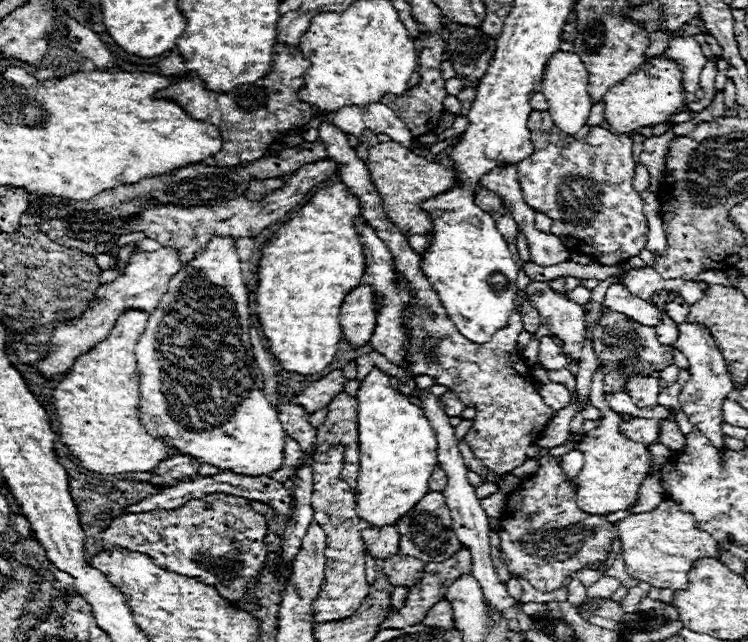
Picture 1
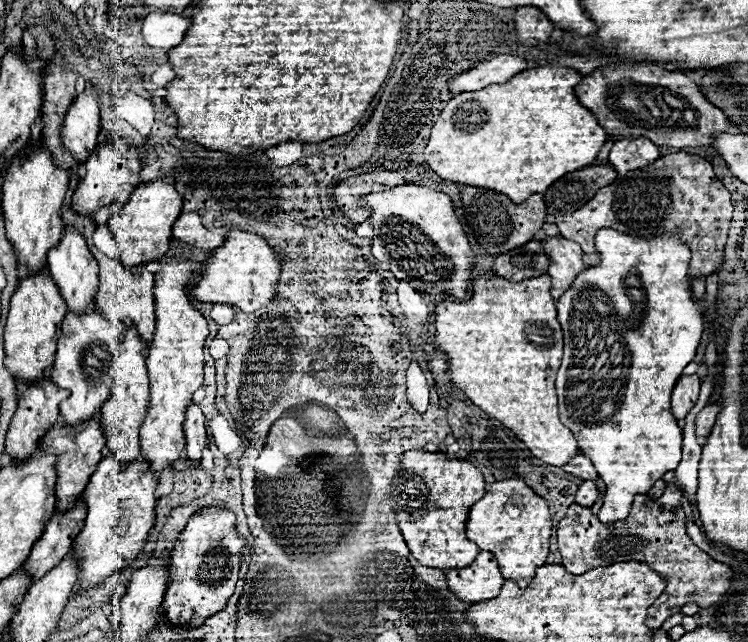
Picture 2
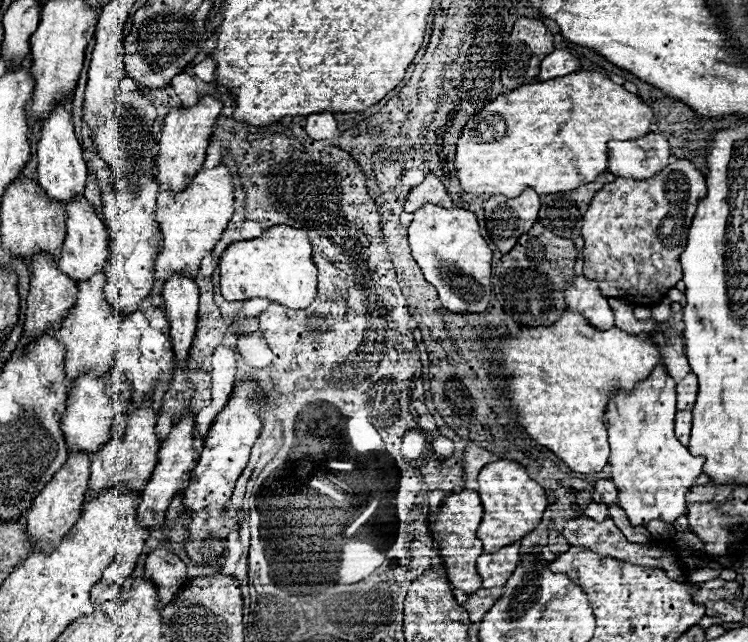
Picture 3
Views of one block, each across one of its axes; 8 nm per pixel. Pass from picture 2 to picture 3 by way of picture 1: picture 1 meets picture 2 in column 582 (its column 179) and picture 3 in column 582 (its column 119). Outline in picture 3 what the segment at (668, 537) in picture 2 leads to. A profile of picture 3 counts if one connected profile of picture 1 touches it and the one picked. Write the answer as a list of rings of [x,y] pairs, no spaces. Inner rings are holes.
[[[586,516],[574,518],[566,524],[564,536],[570,542],[570,546],[582,546],[600,556],[612,556],[620,562],[646,568],[660,566],[660,560],[652,560],[652,546],[644,548],[628,542],[616,528],[612,518],[606,518],[604,522],[596,522]]]

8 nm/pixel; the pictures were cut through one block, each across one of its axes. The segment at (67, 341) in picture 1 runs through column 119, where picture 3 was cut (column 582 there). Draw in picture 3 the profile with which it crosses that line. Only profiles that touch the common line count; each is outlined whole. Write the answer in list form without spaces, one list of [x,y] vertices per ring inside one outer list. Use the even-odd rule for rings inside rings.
[[[576,276],[566,290],[566,304],[570,312],[580,312],[590,326],[598,330],[608,330],[614,326],[614,312],[608,300],[600,294],[596,282]]]

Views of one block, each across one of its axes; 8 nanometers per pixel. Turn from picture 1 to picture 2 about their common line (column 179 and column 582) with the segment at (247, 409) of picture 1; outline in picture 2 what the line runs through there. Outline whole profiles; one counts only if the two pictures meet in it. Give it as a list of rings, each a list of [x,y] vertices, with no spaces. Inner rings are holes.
[[[602,228],[596,234],[596,250],[600,252],[602,264],[586,268],[574,280],[570,290],[566,290],[564,296],[556,302],[558,320],[560,320],[562,332],[564,332],[564,356],[562,356],[558,376],[556,376],[556,390],[558,390],[558,400],[560,400],[560,420],[564,422],[564,426],[568,426],[572,430],[582,454],[592,460],[594,468],[598,470],[600,478],[606,482],[606,488],[608,488],[608,492],[604,496],[604,506],[600,508],[598,518],[604,522],[618,522],[618,520],[624,520],[628,516],[632,500],[636,494],[648,494],[648,490],[654,486],[656,480],[660,480],[666,472],[676,470],[676,466],[680,464],[682,428],[678,426],[676,418],[670,412],[670,394],[672,394],[676,380],[682,376],[682,370],[692,362],[692,358],[696,354],[700,336],[704,332],[704,320],[702,320],[702,308],[690,296],[690,282],[686,278],[688,262],[690,262],[690,250],[680,240],[670,238],[670,236],[644,240],[644,238],[632,238],[632,236],[614,232],[612,228]]]

